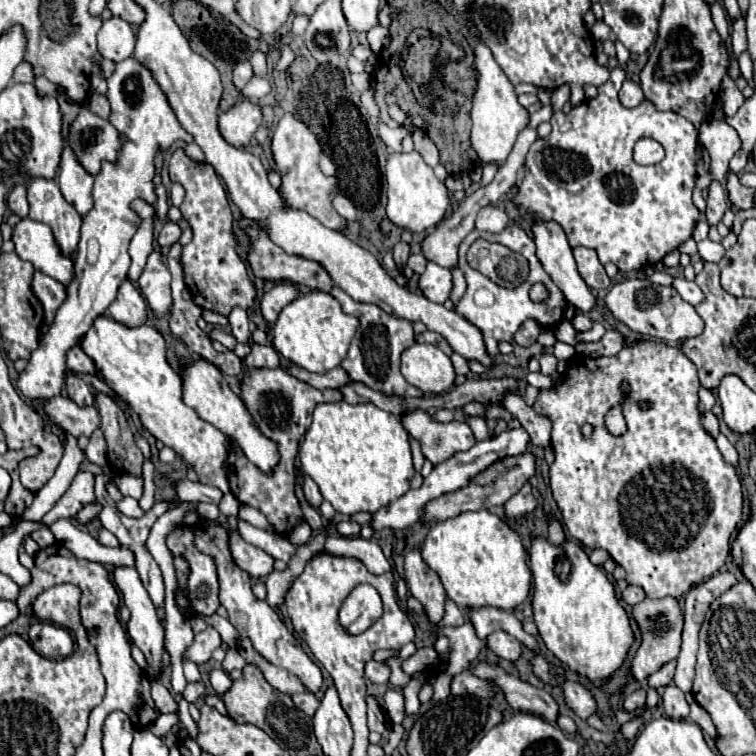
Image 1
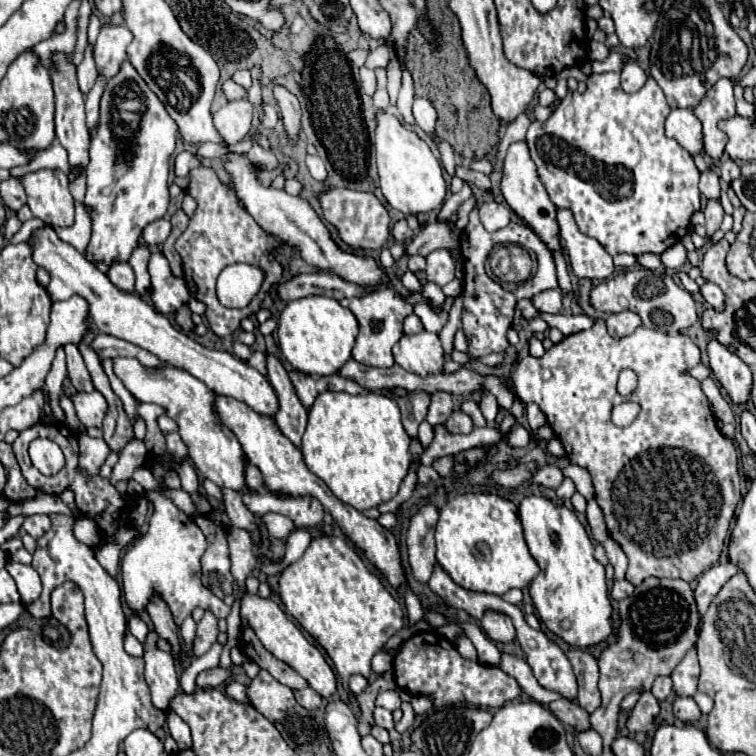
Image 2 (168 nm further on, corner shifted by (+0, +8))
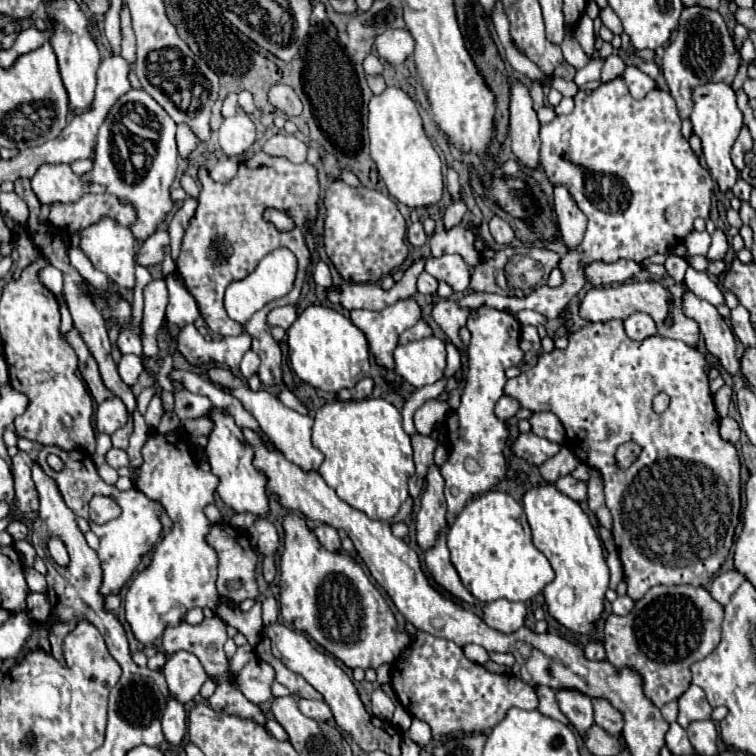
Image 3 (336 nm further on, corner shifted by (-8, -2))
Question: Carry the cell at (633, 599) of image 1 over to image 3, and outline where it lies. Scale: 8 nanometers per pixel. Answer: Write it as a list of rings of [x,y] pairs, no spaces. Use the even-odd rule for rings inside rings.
[[[625,594],[625,596],[617,596],[617,600],[615,600],[611,606],[613,606],[613,612],[615,612],[615,614],[625,616],[625,614],[629,614],[629,612],[633,610],[635,602]]]

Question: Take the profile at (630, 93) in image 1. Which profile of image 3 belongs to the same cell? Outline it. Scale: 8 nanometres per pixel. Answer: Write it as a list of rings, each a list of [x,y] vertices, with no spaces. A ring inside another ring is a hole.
[[[627,66],[627,68],[625,68],[625,72],[623,72],[623,80],[625,80],[625,84],[627,84],[631,96],[637,98],[637,100],[645,98],[647,92],[655,88],[655,80],[649,78],[647,74],[643,74],[641,70],[633,68],[633,66]]]

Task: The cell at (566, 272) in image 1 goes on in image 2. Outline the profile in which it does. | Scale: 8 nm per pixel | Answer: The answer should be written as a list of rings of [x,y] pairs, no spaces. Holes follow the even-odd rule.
[[[525,140],[513,142],[507,150],[505,156],[505,168],[503,168],[503,180],[501,180],[501,192],[507,200],[507,204],[517,212],[519,218],[527,220],[529,226],[535,230],[535,234],[547,244],[549,250],[561,250],[561,240],[559,240],[559,226],[555,220],[555,204],[549,200],[547,190],[543,188],[535,162],[529,156],[529,148]]]

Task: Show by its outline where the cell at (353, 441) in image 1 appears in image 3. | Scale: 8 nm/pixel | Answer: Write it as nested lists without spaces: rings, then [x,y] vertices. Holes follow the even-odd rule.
[[[365,398],[365,400],[349,400],[349,402],[327,402],[315,414],[313,424],[313,446],[319,448],[325,456],[323,464],[319,466],[319,474],[323,480],[337,492],[341,500],[349,506],[365,512],[371,520],[387,522],[391,520],[401,504],[409,496],[407,480],[415,474],[413,464],[413,448],[411,438],[403,432],[401,426],[401,412],[383,398]]]

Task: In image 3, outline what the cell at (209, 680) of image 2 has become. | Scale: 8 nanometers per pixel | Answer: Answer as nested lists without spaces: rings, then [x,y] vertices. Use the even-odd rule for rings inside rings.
[[[253,658],[245,664],[245,668],[235,678],[235,686],[253,704],[263,704],[273,698],[271,696],[273,678],[275,678],[273,668],[267,662],[263,662],[263,660],[259,662],[257,658]]]

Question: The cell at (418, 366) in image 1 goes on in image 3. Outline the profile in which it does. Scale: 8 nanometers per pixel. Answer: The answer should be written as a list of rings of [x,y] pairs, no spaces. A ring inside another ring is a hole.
[[[429,336],[395,348],[395,372],[415,388],[433,384],[445,372],[445,344]]]

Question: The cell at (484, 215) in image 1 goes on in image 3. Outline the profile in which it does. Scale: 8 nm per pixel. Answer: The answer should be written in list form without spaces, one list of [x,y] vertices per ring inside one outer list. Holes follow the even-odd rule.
[[[493,216],[489,220],[489,230],[491,230],[491,234],[493,234],[497,244],[509,244],[515,238],[513,228],[507,224],[507,220],[503,220],[499,216]]]

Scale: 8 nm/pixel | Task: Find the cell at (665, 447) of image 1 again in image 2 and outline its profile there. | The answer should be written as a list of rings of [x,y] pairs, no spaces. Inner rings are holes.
[[[595,320],[593,326],[589,330],[581,330],[581,332],[575,332],[571,336],[565,336],[559,344],[553,344],[541,358],[533,358],[533,356],[527,356],[523,358],[517,368],[511,372],[511,378],[507,382],[507,388],[515,394],[515,398],[519,398],[521,402],[535,402],[543,414],[547,416],[547,422],[549,426],[553,428],[555,436],[561,440],[567,456],[589,470],[591,478],[593,478],[593,486],[595,486],[595,496],[597,496],[597,502],[605,514],[605,522],[607,522],[607,530],[609,530],[609,536],[623,548],[623,552],[627,554],[629,558],[629,570],[627,570],[627,580],[635,586],[639,586],[647,576],[659,576],[659,578],[683,578],[687,582],[693,582],[701,572],[705,572],[707,568],[711,568],[717,560],[719,560],[719,554],[723,550],[723,542],[725,542],[725,536],[729,532],[729,524],[735,516],[735,508],[737,508],[737,502],[741,500],[741,492],[739,492],[739,472],[737,472],[737,450],[733,446],[733,442],[729,438],[725,438],[719,428],[717,428],[717,422],[713,422],[713,412],[709,408],[709,402],[707,402],[707,396],[703,394],[701,390],[701,384],[699,380],[695,380],[689,370],[693,366],[699,364],[699,348],[695,346],[695,342],[685,336],[685,334],[665,334],[665,332],[659,332],[659,330],[649,330],[645,326],[639,326],[633,334],[629,336],[623,336],[623,338],[613,338],[609,336],[607,332],[607,326],[605,326],[605,320]],[[625,368],[631,368],[635,374],[637,374],[637,388],[629,394],[629,396],[621,396],[617,392],[617,378],[619,378],[619,372],[625,370]],[[621,402],[637,402],[641,404],[641,412],[639,416],[635,418],[635,422],[627,428],[619,428],[611,422],[611,410],[615,404],[621,404]]]

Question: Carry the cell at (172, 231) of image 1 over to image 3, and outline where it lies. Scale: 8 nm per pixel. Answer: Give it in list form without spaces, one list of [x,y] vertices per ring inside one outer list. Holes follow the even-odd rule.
[[[157,230],[141,246],[141,250],[137,254],[137,262],[143,266],[153,266],[153,264],[163,262],[163,258],[165,258],[163,248],[165,246],[169,246],[169,234],[167,234],[167,230]]]

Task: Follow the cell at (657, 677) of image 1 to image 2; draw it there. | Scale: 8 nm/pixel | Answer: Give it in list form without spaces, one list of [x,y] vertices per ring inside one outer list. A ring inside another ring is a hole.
[[[661,676],[661,678],[657,678],[655,680],[655,684],[653,684],[653,696],[657,698],[657,700],[665,700],[665,698],[669,698],[671,696],[671,678],[669,676]]]

